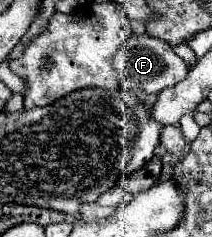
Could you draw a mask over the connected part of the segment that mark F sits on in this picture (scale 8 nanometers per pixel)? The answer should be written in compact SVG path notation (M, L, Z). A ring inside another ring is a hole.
M133 33L117 51L115 65L123 69L123 87L135 89L135 91L147 91L147 93L161 93L165 87L171 87L185 79L187 65L185 61L173 51L173 47L157 37L151 37L147 33Z

